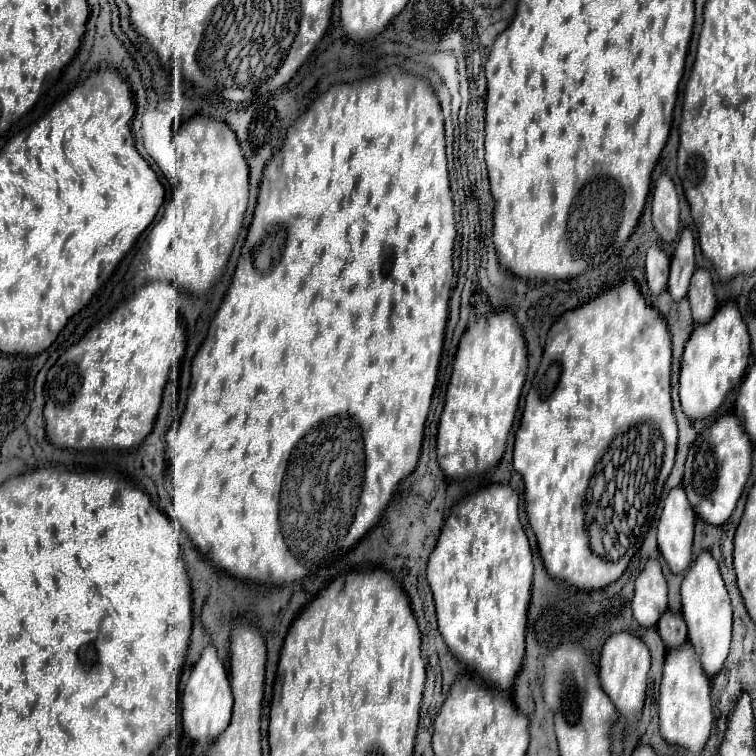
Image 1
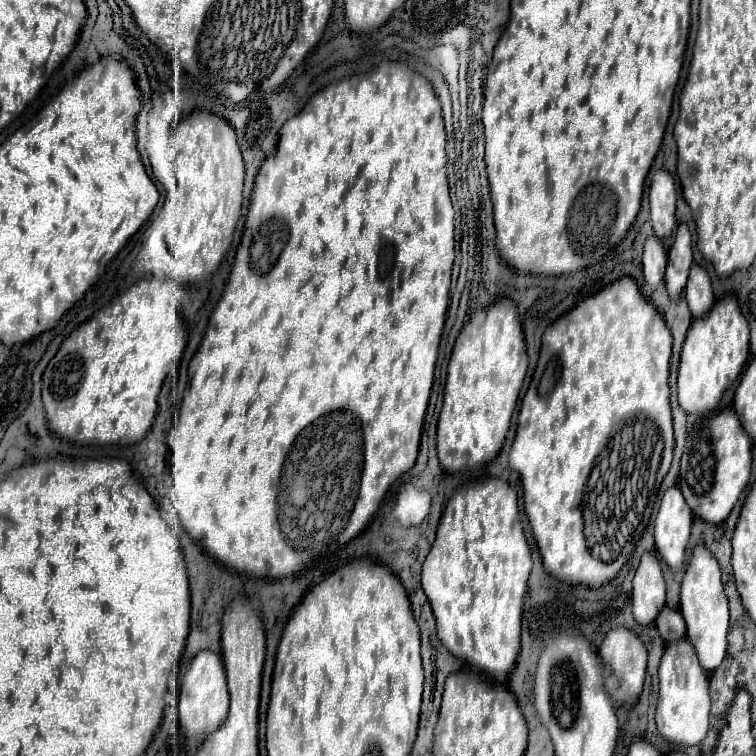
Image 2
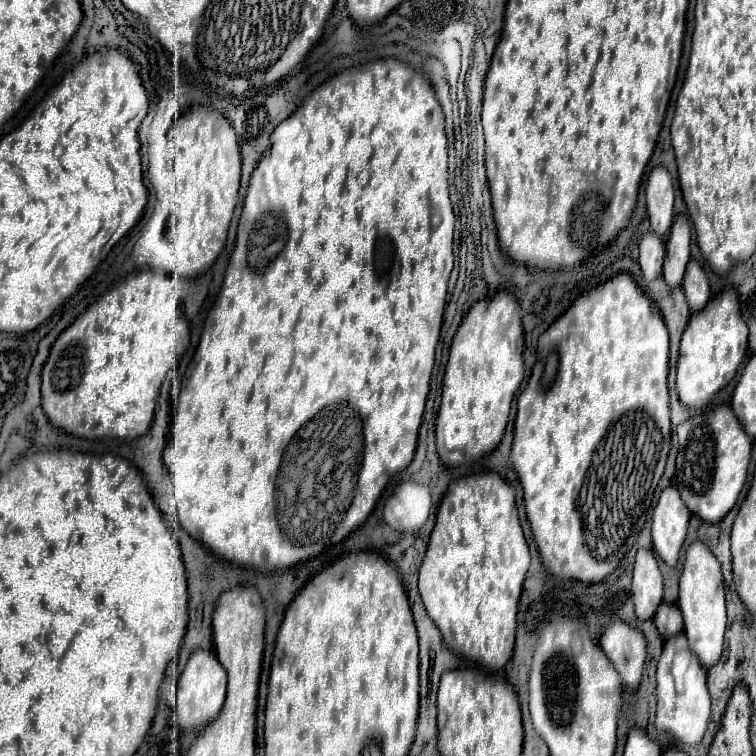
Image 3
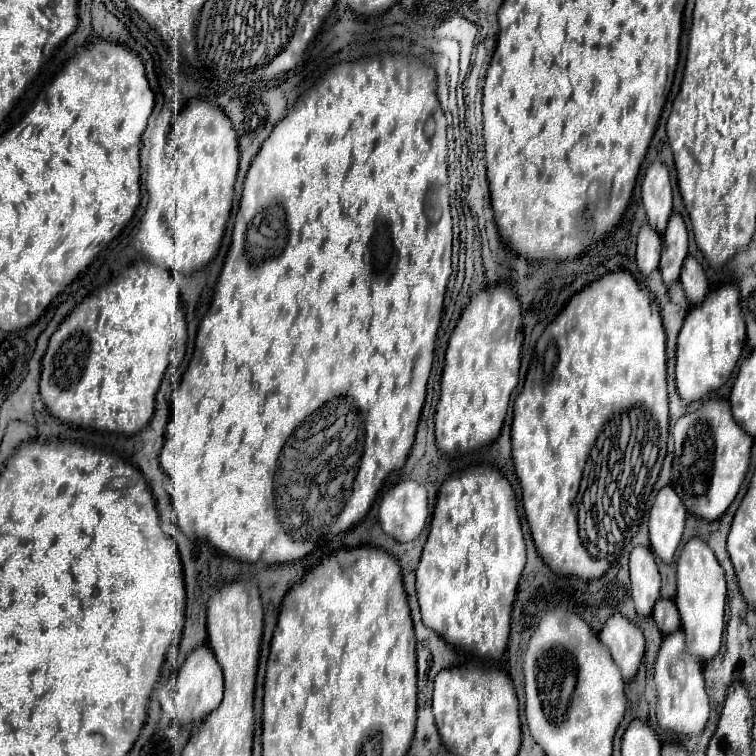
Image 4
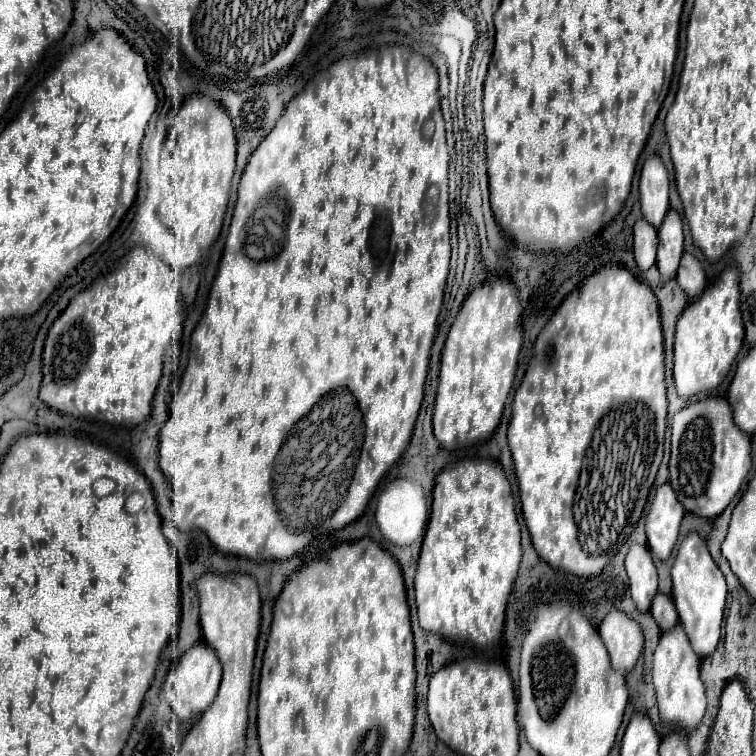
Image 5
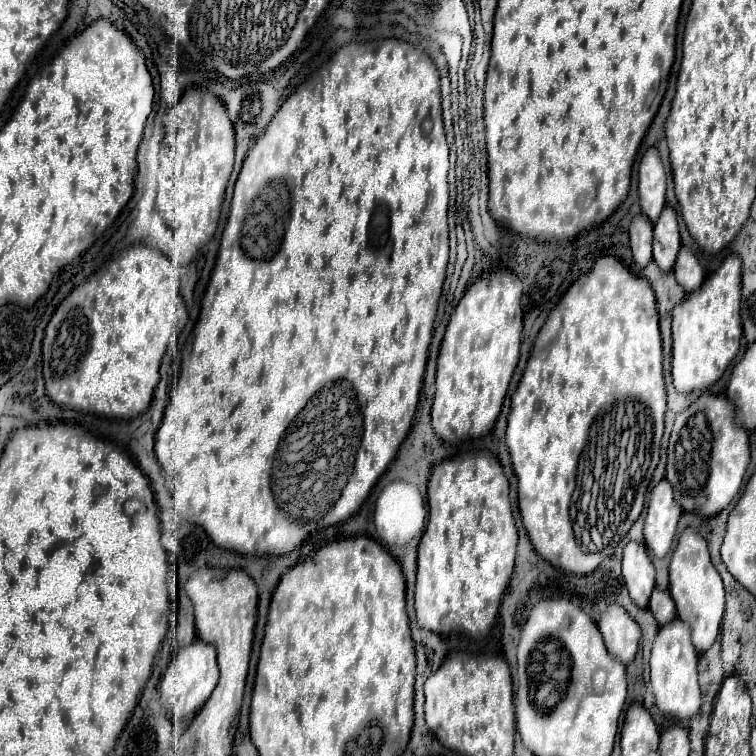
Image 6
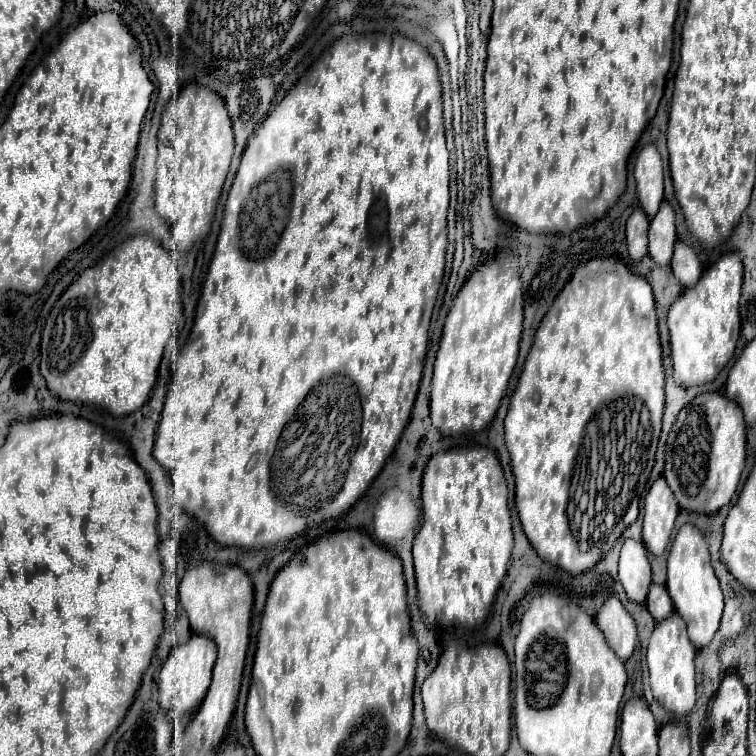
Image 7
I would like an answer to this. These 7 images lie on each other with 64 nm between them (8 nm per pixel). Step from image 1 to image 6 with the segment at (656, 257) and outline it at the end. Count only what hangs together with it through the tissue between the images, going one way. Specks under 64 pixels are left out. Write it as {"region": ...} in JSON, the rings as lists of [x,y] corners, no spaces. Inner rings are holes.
{"region":[[[644,214],[634,216],[630,224],[630,250],[634,256],[634,262],[644,268],[652,260],[652,222]]]}

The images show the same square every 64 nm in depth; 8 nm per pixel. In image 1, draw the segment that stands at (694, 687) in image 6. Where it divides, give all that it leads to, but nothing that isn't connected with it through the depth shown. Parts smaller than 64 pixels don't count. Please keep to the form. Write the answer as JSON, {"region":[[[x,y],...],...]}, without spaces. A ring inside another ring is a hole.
{"region":[[[690,642],[666,652],[660,698],[658,698],[660,734],[666,742],[682,746],[694,754],[702,752],[712,730],[712,700],[710,678],[704,674]]]}

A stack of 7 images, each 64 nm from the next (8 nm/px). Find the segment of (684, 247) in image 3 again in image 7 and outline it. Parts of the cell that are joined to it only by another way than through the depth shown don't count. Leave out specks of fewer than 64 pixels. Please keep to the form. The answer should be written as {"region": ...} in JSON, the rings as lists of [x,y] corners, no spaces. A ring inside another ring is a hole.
{"region":[[[668,200],[660,204],[658,214],[650,220],[648,232],[648,254],[660,266],[668,266],[672,258],[676,242],[676,228],[674,228],[674,210]]]}

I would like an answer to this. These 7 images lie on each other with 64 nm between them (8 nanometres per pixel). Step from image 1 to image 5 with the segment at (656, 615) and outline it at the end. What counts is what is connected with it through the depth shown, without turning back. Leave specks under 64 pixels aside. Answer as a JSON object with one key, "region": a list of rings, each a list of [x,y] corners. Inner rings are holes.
{"region":[[[632,544],[626,554],[626,574],[630,580],[630,594],[638,610],[648,612],[652,594],[658,590],[658,576],[650,556],[650,550],[642,544]]]}

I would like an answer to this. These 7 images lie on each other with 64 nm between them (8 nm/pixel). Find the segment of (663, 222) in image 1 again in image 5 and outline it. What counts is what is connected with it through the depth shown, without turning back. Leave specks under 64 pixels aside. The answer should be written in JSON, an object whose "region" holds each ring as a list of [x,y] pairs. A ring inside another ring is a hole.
{"region":[[[648,156],[640,172],[642,214],[652,226],[660,226],[668,212],[668,172],[658,156]]]}

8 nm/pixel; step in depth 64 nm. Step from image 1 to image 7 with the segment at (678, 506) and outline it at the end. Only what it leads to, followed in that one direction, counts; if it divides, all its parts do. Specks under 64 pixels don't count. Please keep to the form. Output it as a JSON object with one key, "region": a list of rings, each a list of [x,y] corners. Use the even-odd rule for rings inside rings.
{"region":[[[660,476],[644,498],[642,542],[654,556],[660,556],[666,550],[678,510],[680,508],[674,500],[674,494],[670,492],[666,480]]]}

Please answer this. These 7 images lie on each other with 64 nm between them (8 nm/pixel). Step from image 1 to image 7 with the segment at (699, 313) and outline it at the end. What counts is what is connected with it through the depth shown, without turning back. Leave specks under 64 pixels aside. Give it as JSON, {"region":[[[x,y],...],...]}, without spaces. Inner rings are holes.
{"region":[[[676,240],[676,246],[674,246],[674,256],[672,256],[672,262],[670,262],[670,268],[676,276],[676,280],[688,288],[688,286],[694,286],[702,274],[702,266],[700,266],[700,260],[696,256],[696,252],[682,240]]]}

